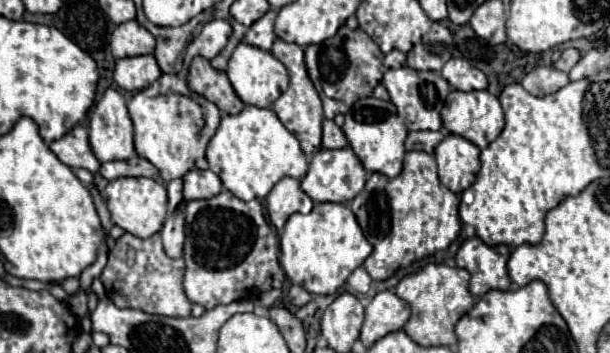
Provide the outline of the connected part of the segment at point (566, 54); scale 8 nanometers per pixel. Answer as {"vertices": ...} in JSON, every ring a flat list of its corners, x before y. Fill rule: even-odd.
{"vertices":[[566,48,560,56,560,60,554,64,556,70,562,70,562,72,570,72,572,66,581,59,581,53,576,48]]}

